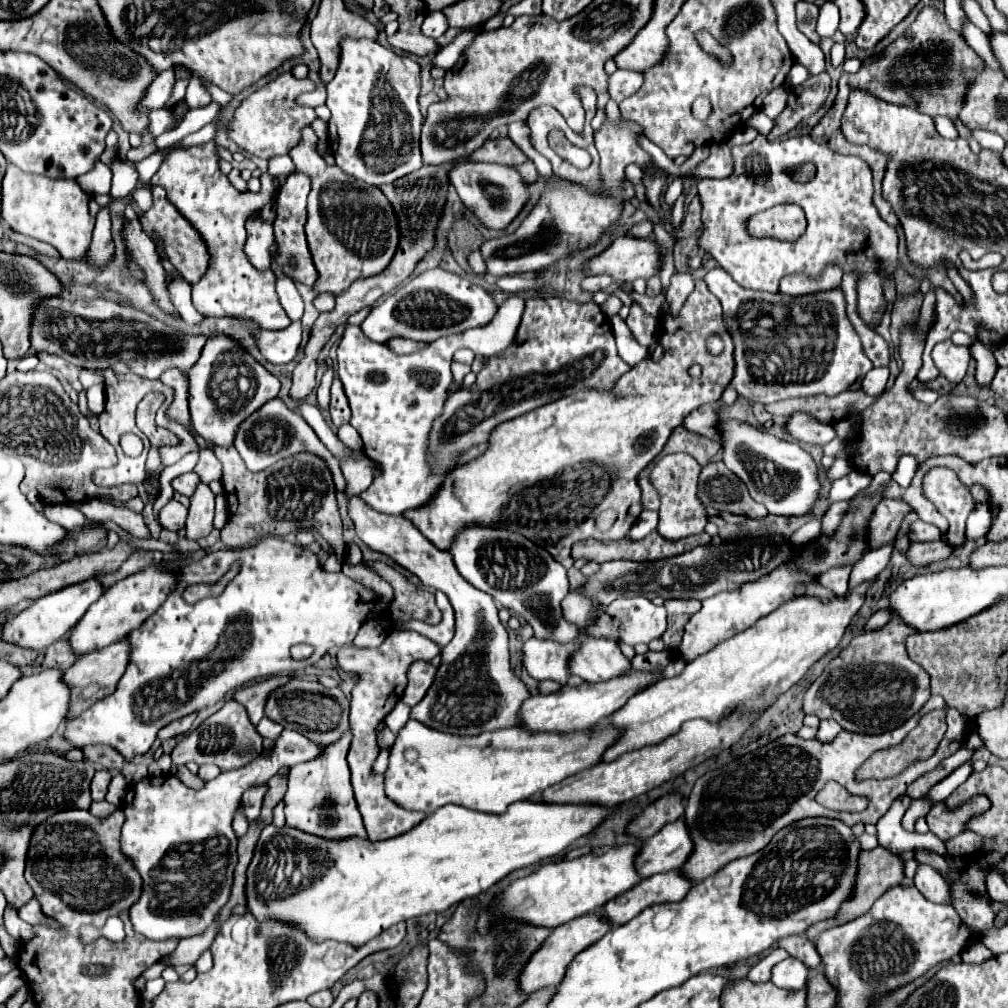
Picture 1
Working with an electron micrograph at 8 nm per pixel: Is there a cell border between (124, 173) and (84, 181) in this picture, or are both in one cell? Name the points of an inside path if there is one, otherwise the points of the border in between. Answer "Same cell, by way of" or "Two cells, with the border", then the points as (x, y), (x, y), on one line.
Two cells, with the border (100, 161), (103, 162), (103, 164), (105, 164), (105, 166), (107, 166), (111, 170), (111, 173), (113, 175), (111, 179), (111, 189), (108, 195)

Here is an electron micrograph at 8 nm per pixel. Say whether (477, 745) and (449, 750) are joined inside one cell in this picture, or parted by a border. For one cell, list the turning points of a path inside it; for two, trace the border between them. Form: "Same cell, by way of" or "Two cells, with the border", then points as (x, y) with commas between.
Same cell, by way of (463, 742)

